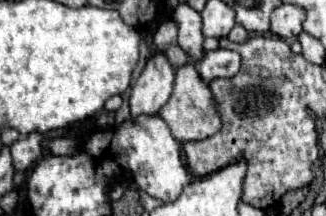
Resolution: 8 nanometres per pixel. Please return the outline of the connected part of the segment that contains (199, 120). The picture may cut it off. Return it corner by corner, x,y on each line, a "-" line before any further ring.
185,64
183,68
177,70
173,94
171,94
169,102
159,110
159,116
171,128
171,136
175,136
175,140
179,140
181,144
195,142
195,140
205,140
205,138
209,138
209,136
213,136
215,132
221,130
221,118
219,118
219,114
217,114
217,110
213,106
211,90
199,78
195,68
189,66
189,64

